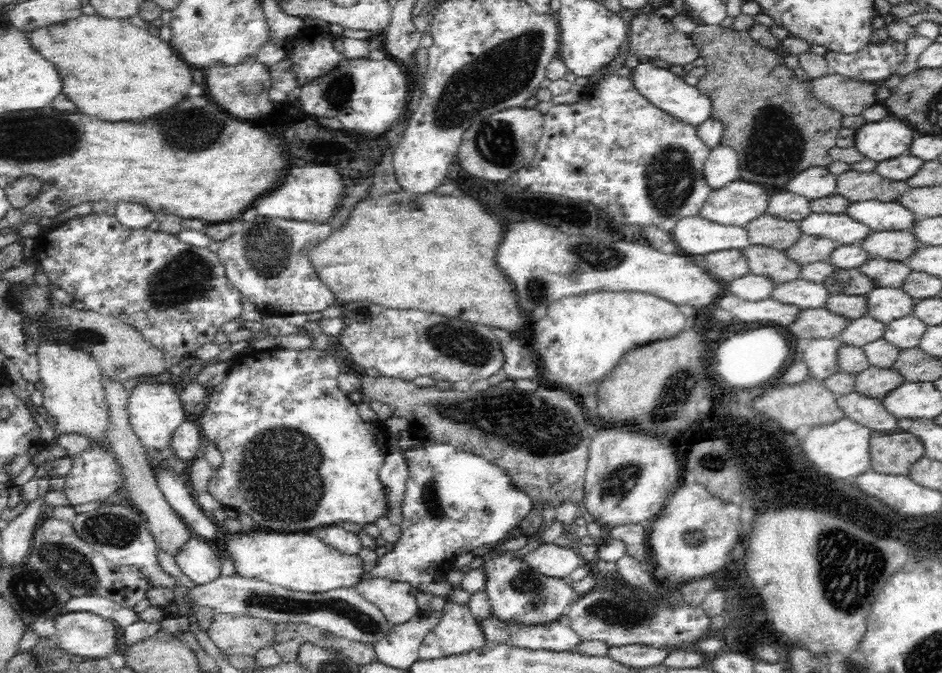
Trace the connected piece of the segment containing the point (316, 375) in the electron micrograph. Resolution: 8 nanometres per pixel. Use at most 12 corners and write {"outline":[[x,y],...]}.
{"outline":[[329,350],[212,387],[206,488],[258,528],[386,518],[389,431]]}

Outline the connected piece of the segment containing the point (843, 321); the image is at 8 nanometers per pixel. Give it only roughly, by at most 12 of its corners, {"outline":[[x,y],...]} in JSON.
{"outline":[[802,309],[788,329],[799,338],[836,338],[851,318]]}

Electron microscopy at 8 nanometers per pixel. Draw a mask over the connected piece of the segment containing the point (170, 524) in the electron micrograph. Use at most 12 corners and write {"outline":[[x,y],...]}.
{"outline":[[101,378],[105,440],[158,548],[176,556],[201,540],[170,507],[129,422],[131,392]]}

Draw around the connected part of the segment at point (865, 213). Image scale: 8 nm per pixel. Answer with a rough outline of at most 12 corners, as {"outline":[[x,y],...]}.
{"outline":[[898,202],[852,203],[850,217],[875,231],[903,231],[918,215]]}

